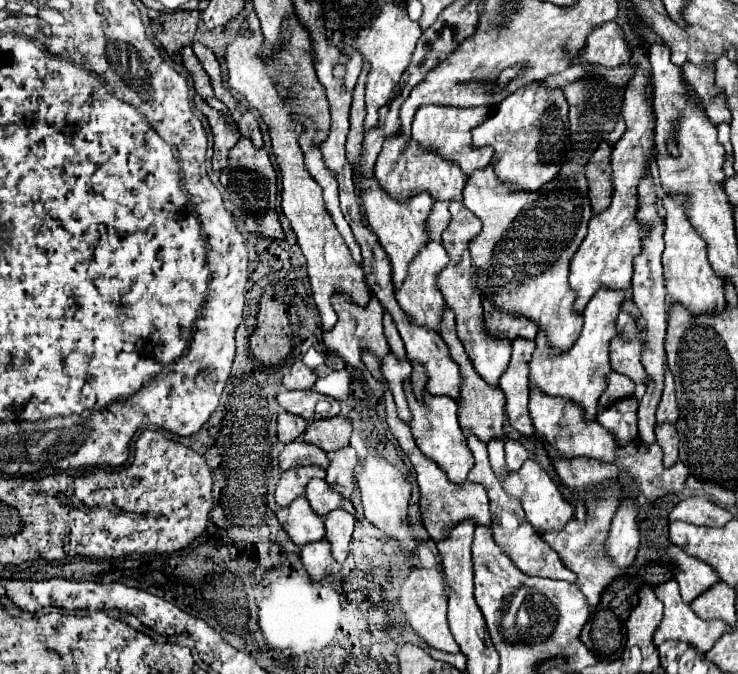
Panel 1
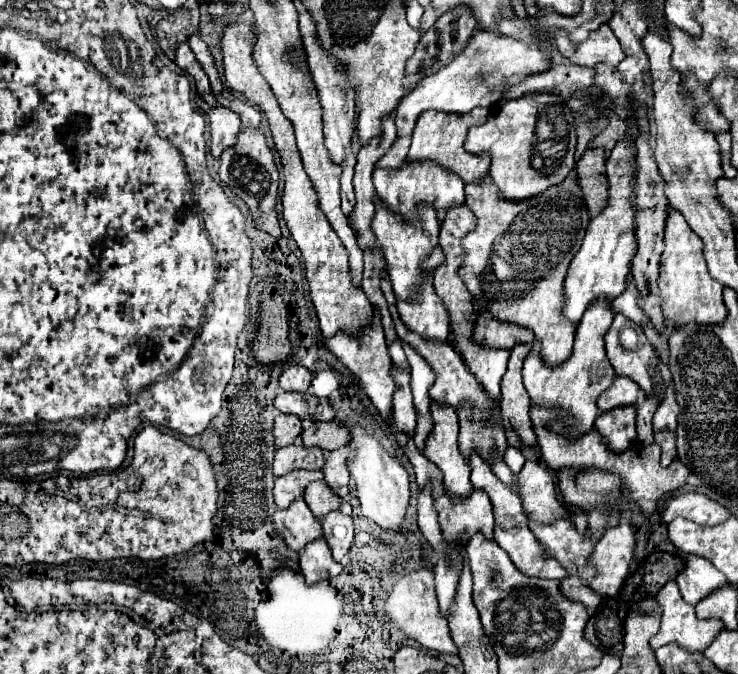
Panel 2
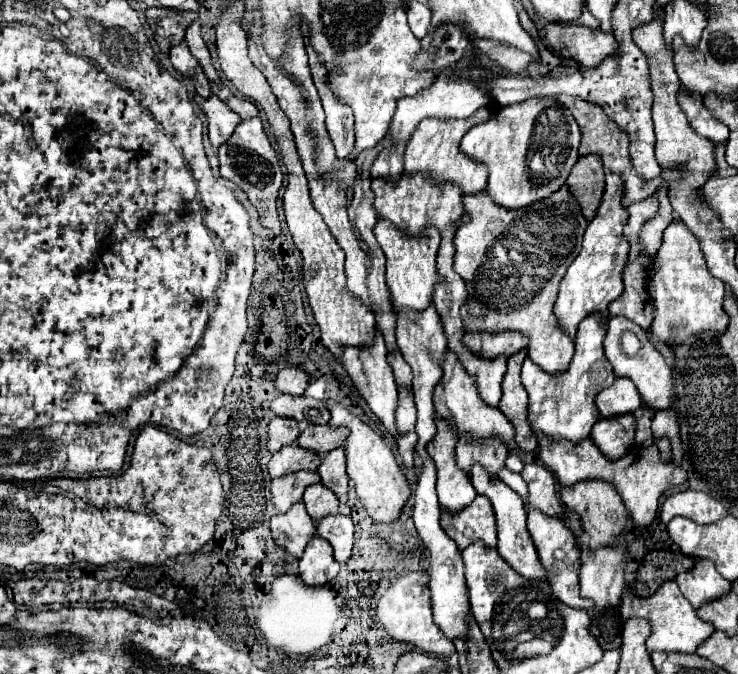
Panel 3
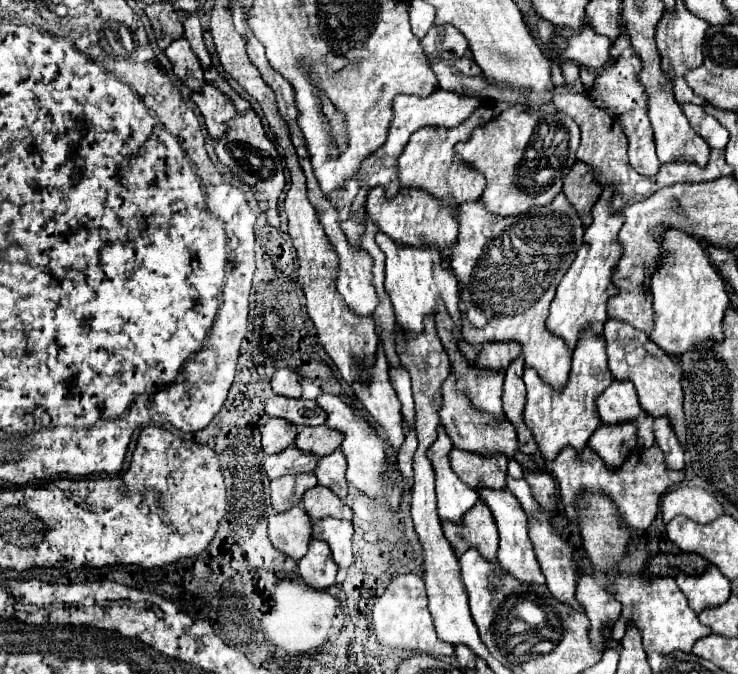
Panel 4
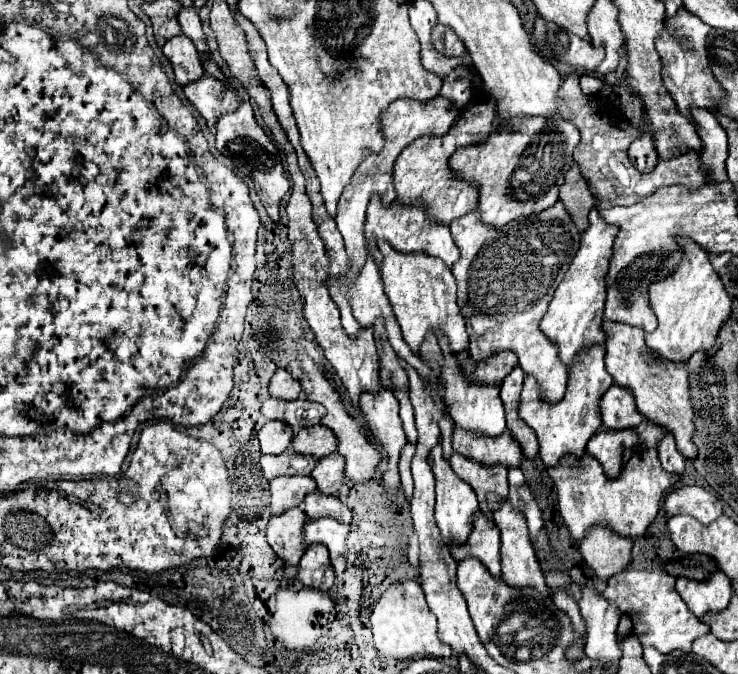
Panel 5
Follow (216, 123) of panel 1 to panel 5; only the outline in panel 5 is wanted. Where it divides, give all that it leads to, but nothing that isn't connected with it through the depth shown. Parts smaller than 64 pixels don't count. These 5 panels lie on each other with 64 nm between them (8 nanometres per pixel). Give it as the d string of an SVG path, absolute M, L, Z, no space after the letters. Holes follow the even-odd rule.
M208 74L196 84L184 86L184 94L198 108L210 130L214 130L220 116L236 112L240 104L236 92L228 84L222 84L220 80Z

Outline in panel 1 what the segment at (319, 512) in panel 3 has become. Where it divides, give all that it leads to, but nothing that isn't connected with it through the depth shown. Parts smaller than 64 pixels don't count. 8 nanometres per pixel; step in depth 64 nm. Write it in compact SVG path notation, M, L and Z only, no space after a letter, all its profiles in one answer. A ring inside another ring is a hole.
M314 478L308 486L306 486L306 498L310 500L310 506L316 514L326 516L328 512L336 510L342 506L342 496L338 492L334 492L326 480Z

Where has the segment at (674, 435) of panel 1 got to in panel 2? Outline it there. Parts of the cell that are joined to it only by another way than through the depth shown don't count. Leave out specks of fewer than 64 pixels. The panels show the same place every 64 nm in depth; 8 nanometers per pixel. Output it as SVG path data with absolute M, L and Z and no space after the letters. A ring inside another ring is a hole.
M660 430L654 434L654 442L662 448L662 464L668 466L676 458L676 434L670 430Z

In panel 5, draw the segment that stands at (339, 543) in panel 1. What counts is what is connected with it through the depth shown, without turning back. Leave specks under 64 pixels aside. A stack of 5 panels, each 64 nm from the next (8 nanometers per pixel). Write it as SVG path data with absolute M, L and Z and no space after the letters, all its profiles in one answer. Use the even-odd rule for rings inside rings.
M318 518L318 520L308 522L304 528L304 536L306 536L308 544L312 544L312 542L326 544L336 574L342 574L346 570L346 558L348 558L346 538L348 538L348 532L350 532L350 526L340 524L334 518Z

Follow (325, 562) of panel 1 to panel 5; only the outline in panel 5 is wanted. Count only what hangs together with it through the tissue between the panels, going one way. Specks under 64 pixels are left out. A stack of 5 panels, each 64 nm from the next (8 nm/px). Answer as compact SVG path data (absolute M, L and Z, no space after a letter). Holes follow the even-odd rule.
M324 544L308 546L298 566L298 580L308 588L322 592L330 590L330 586L334 584L334 570L328 558L328 548L324 548Z

